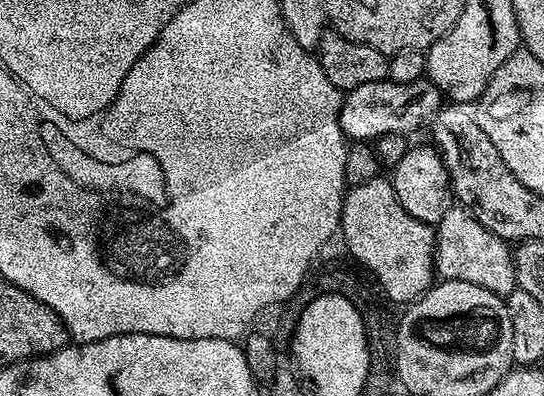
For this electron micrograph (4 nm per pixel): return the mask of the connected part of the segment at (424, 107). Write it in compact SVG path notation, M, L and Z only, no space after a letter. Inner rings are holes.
M429 78L417 79L415 83L394 83L392 80L372 81L359 85L342 95L340 125L350 141L375 141L385 135L406 135L422 122L433 120L444 106L444 96Z

